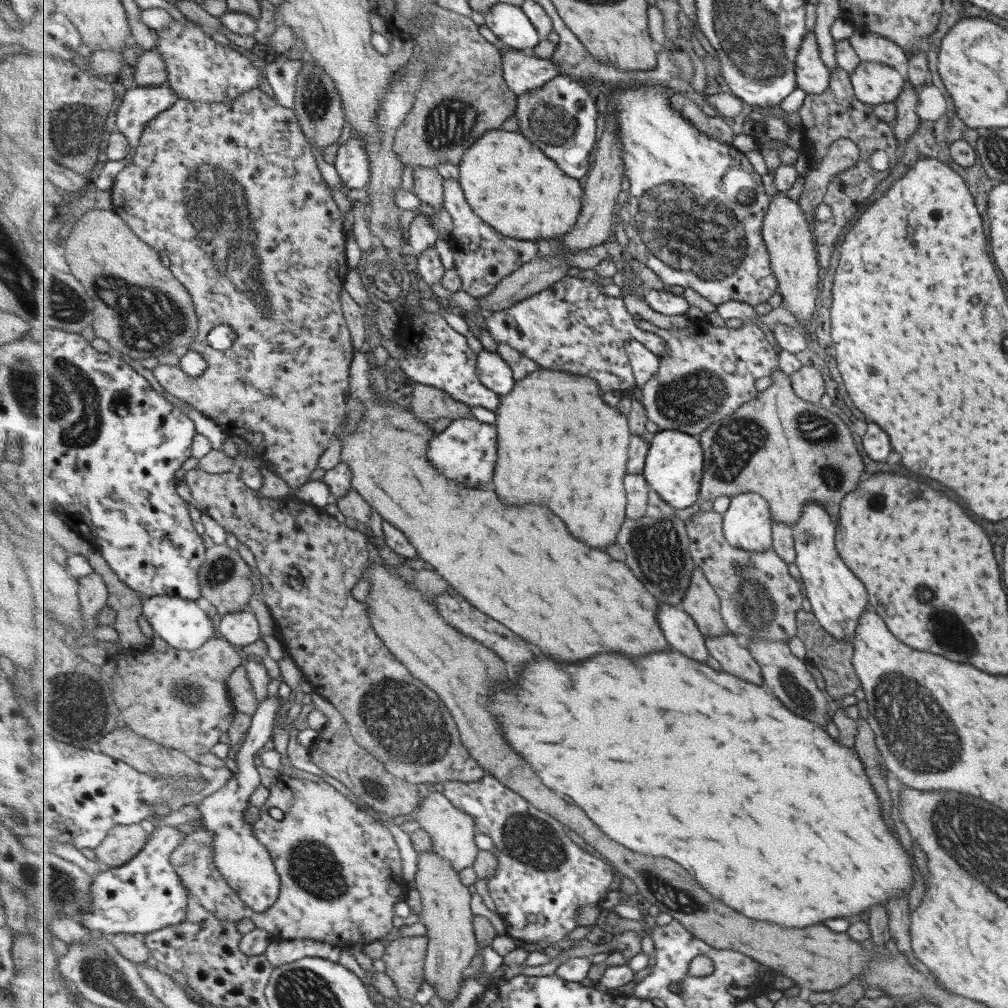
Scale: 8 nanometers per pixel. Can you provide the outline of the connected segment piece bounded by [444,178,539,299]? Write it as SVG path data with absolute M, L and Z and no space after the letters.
M447 179L444 189L444 208L454 223L450 241L457 252L455 267L460 272L463 291L475 299L489 296L506 276L539 256L539 248L535 241L509 238L473 212L459 179Z

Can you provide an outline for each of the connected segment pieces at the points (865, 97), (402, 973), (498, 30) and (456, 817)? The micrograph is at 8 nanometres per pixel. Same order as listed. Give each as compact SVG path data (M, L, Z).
M861 60L849 74L855 99L875 105L894 102L904 83L902 70L878 62Z
M427 935L405 936L389 942L384 950L381 960L396 986L397 994L405 1000L414 1002L424 984L428 947Z
M495 4L485 15L485 24L507 47L524 52L542 41L539 31L521 6Z
M435 791L423 797L413 817L432 838L432 852L448 860L455 870L461 872L476 864L480 850L475 844L475 836L478 834L475 819L459 810L442 792Z

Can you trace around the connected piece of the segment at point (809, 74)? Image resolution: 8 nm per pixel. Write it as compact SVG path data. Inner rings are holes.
M806 33L797 57L797 82L803 95L821 94L827 88L828 67L820 59L816 35Z

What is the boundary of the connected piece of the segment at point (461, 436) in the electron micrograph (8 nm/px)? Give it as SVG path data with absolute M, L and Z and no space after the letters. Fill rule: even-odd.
M471 416L454 420L443 432L438 432L427 451L429 462L441 472L441 476L461 482L467 488L469 486L493 488L497 456L500 456L497 425L481 422Z

